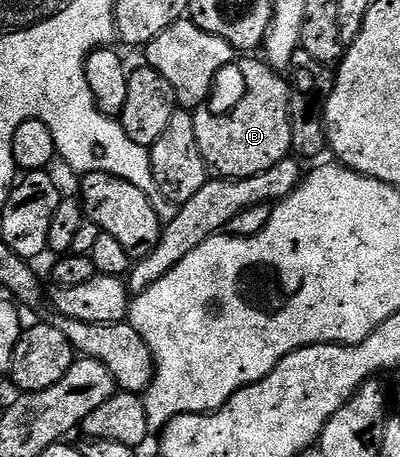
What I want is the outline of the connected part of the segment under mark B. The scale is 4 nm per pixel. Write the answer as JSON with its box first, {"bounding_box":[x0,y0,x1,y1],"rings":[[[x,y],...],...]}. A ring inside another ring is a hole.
{"bounding_box":[193,59,293,180],"rings":[[[260,59],[245,64],[245,93],[226,116],[216,116],[209,106],[193,112],[195,138],[210,173],[226,180],[242,180],[263,170],[271,170],[293,152],[291,138],[291,110],[289,98],[291,84],[280,71],[269,67]]]}

